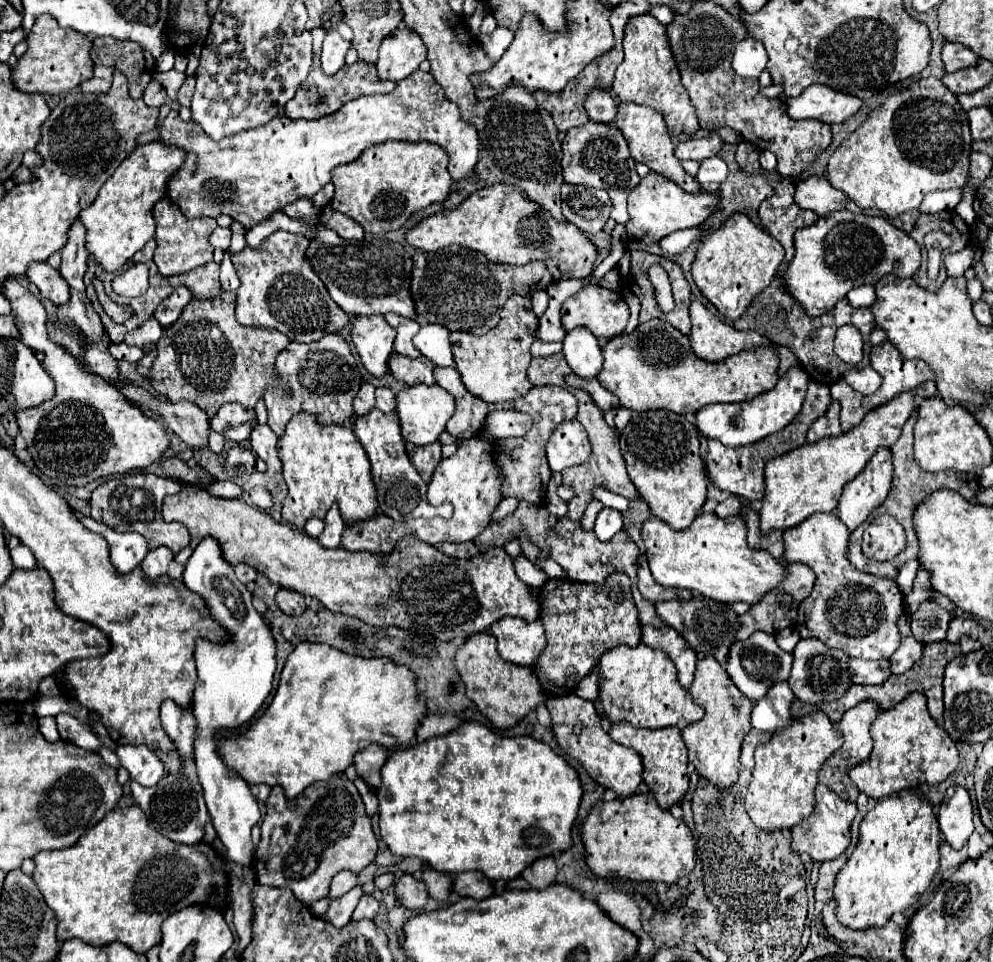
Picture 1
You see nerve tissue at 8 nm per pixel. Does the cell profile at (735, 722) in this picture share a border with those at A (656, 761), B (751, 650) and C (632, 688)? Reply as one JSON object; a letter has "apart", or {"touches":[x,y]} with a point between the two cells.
{"A":{"touches":[685,746]},"B":{"touches":[736,685]},"C":{"touches":[698,706]}}

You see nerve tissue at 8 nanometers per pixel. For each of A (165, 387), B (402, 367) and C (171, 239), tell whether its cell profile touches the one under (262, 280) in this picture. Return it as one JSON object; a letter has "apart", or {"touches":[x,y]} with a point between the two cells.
{"A":{"touches":[256,326]},"B":"apart","C":"apart"}

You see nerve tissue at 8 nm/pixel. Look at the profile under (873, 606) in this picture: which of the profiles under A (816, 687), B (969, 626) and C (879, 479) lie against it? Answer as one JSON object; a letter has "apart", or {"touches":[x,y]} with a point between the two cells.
{"A":{"touches":[832,647]},"B":"apart","C":{"touches":[842,521]}}

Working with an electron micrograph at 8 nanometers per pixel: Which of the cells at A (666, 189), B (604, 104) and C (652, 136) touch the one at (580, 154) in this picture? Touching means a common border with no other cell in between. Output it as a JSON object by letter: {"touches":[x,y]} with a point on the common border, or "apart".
{"A":{"touches":[626,201]},"B":{"touches":[601,122]},"C":{"touches":[627,142]}}

